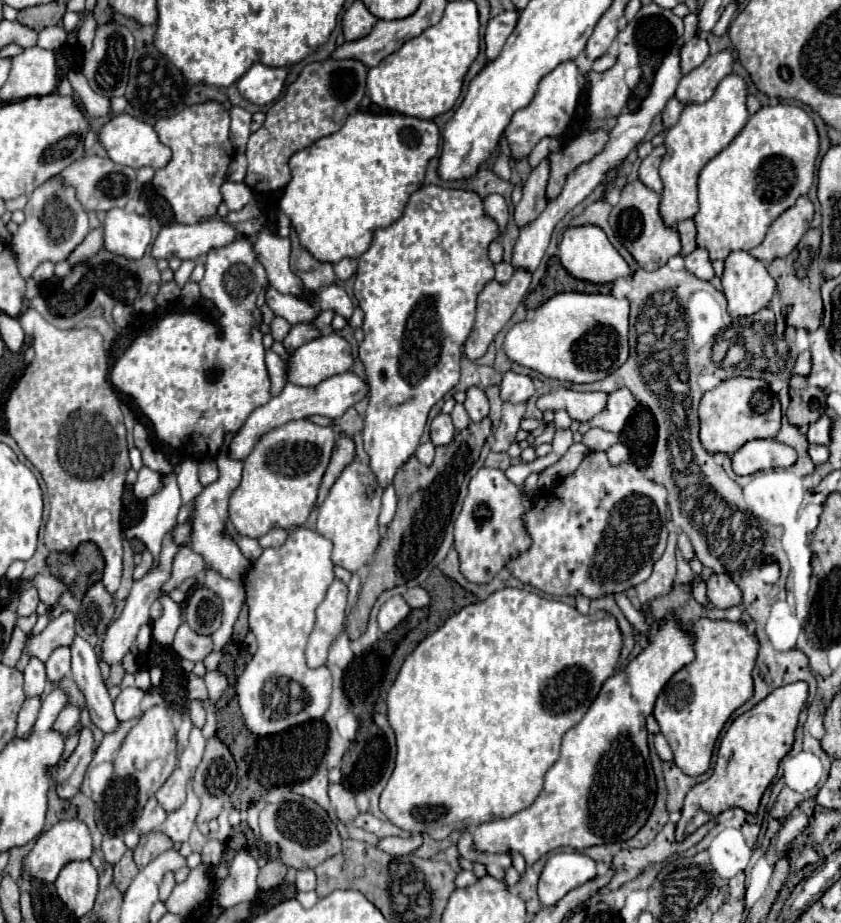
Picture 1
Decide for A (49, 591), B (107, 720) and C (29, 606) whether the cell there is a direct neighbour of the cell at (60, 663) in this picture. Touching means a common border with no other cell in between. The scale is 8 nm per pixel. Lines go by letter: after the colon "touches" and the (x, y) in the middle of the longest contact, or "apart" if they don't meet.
A: apart
B: touches (70, 659)
C: apart

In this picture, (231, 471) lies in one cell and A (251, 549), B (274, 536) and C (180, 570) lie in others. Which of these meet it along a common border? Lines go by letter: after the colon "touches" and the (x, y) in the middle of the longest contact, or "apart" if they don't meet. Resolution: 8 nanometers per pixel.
A: touches (238, 547)
B: apart
C: touches (199, 554)

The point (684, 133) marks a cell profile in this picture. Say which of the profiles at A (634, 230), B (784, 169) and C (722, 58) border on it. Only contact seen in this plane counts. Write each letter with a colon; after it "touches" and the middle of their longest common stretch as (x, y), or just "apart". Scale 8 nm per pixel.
A: touches (660, 215)
B: touches (709, 160)
C: touches (713, 92)

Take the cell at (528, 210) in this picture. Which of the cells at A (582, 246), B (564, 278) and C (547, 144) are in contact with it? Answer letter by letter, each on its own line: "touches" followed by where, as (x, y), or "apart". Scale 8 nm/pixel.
A: apart
B: apart
C: touches (539, 163)

